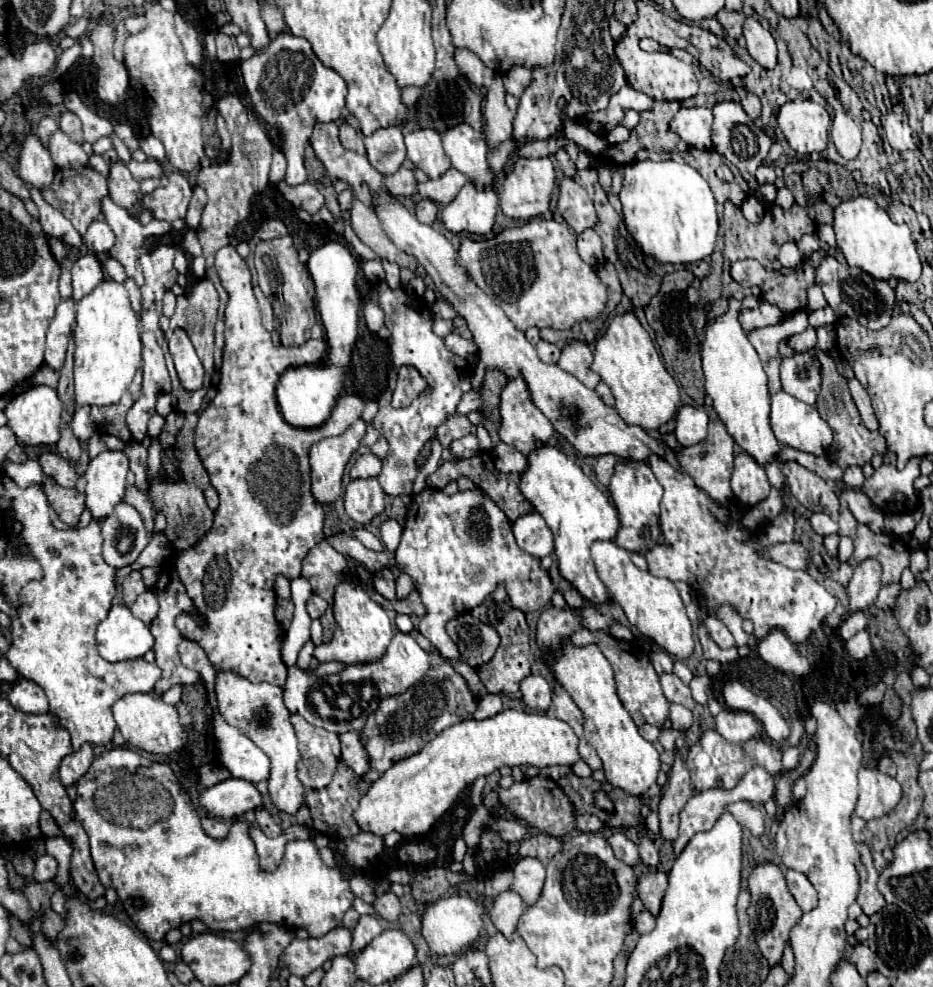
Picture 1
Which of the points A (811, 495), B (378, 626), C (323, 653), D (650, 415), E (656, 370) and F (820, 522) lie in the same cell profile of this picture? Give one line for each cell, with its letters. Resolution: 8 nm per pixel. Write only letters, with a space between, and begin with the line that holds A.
A
B C
D E
F

